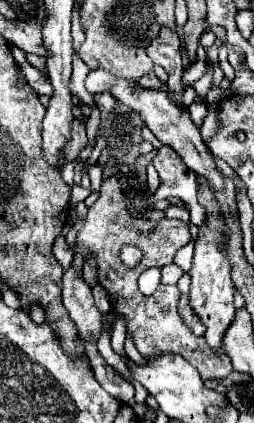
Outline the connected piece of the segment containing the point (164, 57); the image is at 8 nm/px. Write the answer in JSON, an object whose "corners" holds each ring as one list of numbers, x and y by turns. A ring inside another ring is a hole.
{"corners":[[162,31,162,35,158,35,158,39,154,39,154,43,150,43,150,47,146,47,150,59,164,67,168,71,168,95,170,99,174,99,180,105,180,97,182,97,182,55,180,55,180,39,174,31]]}

